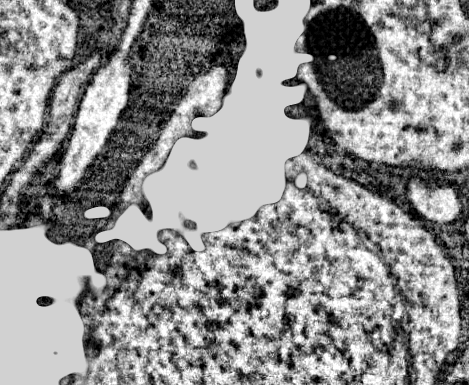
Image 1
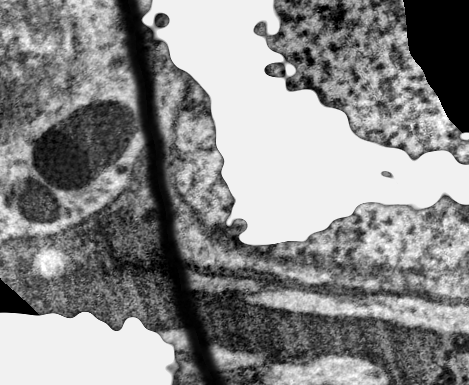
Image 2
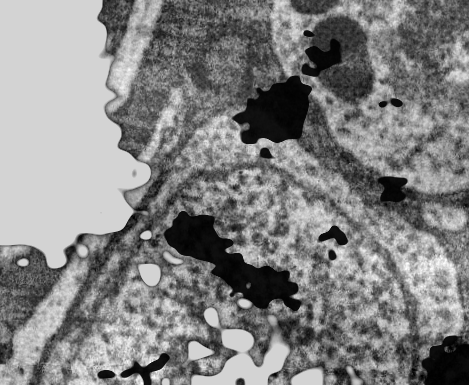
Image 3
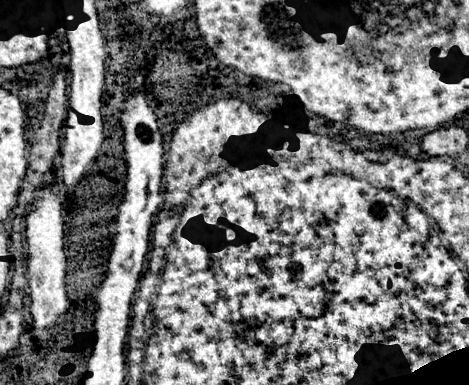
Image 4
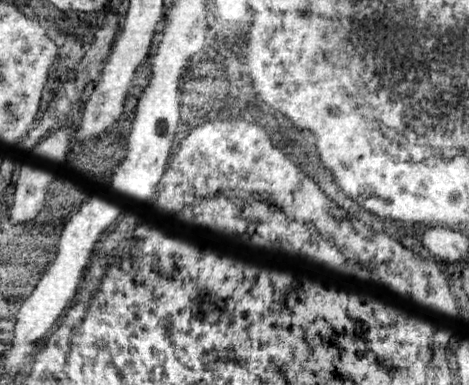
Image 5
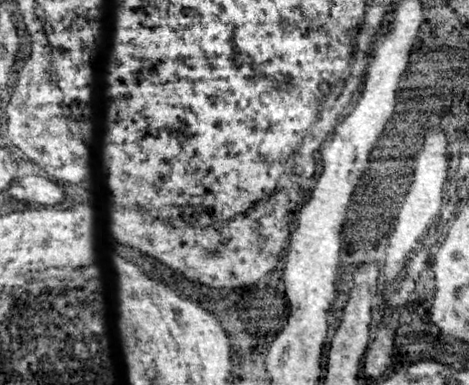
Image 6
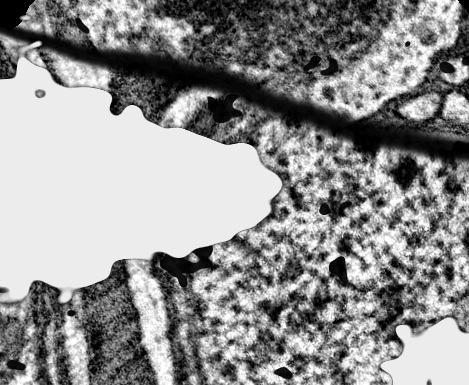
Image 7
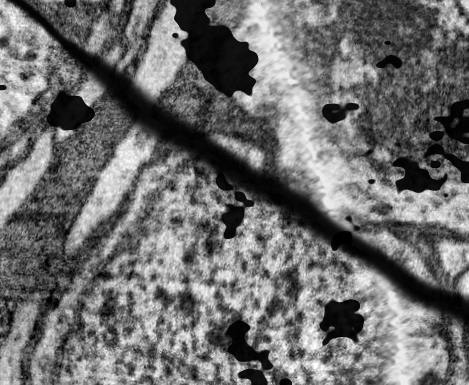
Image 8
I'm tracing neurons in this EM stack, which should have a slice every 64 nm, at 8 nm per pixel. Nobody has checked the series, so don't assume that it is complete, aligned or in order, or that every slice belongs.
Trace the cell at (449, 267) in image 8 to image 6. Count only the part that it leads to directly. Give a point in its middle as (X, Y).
(34, 190)

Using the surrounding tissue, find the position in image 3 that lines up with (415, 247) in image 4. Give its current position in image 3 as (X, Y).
(383, 309)

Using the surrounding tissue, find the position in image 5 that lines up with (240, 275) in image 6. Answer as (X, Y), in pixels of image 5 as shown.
(214, 129)

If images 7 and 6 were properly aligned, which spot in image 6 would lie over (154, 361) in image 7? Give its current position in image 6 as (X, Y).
(394, 88)

